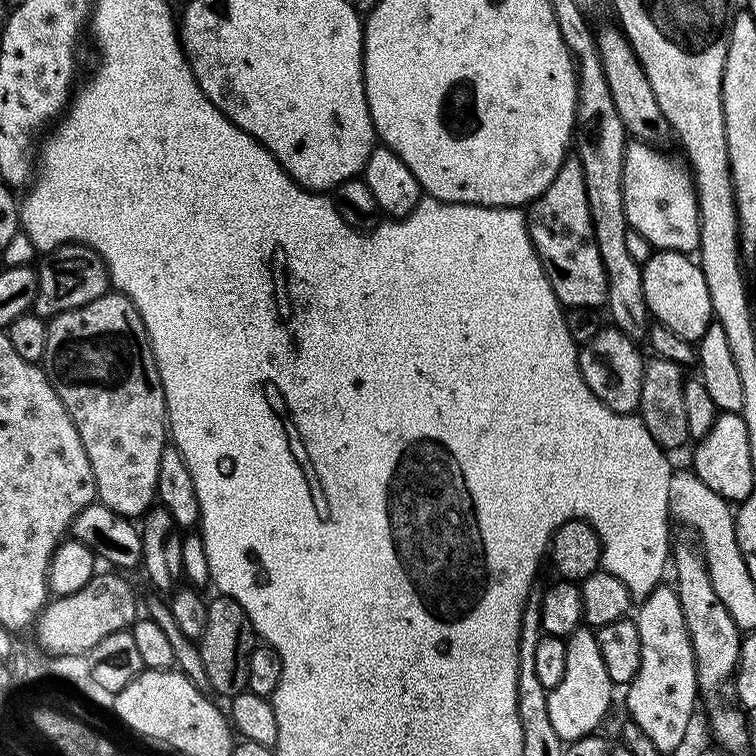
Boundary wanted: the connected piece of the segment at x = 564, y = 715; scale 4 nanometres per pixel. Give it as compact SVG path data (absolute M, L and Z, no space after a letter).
M581 626L572 631L564 641L566 646L566 670L562 674L562 682L548 689L546 711L550 714L550 722L557 732L558 738L571 742L591 736L604 720L608 707L612 704L614 685L606 670L606 661L602 659L602 650L598 646L595 631Z

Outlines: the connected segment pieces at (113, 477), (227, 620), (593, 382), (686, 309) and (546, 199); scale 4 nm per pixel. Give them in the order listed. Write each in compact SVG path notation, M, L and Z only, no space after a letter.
M112 290L107 296L86 306L51 317L42 367L58 398L62 398L62 406L66 406L74 422L78 438L82 438L82 446L86 446L86 458L90 458L90 470L96 487L96 500L114 510L114 514L127 518L143 517L157 499L158 461L169 443L170 433L164 387L146 326L138 310L125 296Z
M219 594L213 597L213 600L207 601L208 621L198 643L202 663L206 666L209 689L213 693L216 691L220 696L231 698L248 687L248 659L254 647L254 633L246 610L242 610L238 602Z
M615 326L601 327L590 342L579 345L580 373L590 390L610 410L632 414L639 409L642 398L642 374L645 357L640 357L637 341Z
M671 250L653 251L650 259L642 265L642 290L651 319L666 326L678 338L699 342L702 334L714 322L710 290L699 263L691 255Z
M565 159L558 174L554 174L554 182L550 182L539 198L532 201L526 219L528 237L561 305L565 309L599 309L608 298L607 276L599 256L598 242L595 241L583 167L578 159Z

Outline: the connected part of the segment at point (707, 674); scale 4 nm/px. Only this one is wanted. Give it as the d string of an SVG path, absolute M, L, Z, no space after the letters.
M695 539L680 540L671 545L670 568L676 571L674 587L682 602L682 614L686 618L686 630L690 634L690 642L694 650L696 663L696 686L701 697L712 696L724 688L724 683L731 681L736 675L740 663L740 642L742 630L730 618L730 610L722 606L722 598L718 598L710 582L708 567L704 554Z

